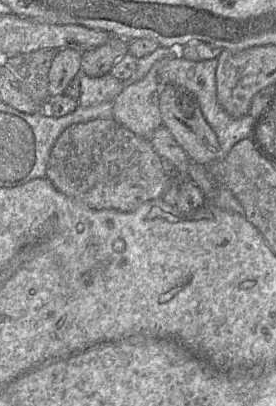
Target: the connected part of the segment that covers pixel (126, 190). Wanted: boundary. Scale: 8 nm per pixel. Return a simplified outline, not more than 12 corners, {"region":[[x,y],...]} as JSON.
{"region":[[113,119],[65,129],[45,177],[132,212],[169,185],[150,141]]}

